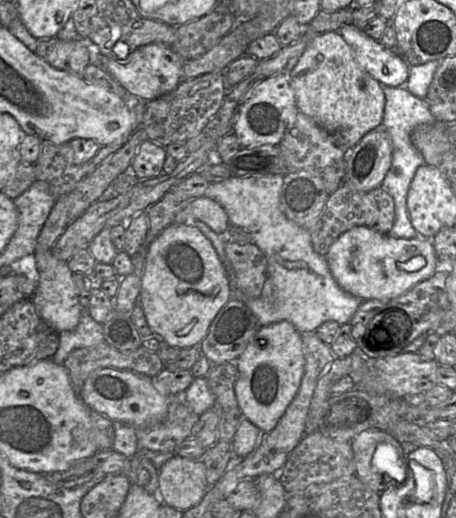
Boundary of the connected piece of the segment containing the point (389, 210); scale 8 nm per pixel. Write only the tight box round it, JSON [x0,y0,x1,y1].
[309,183,395,256]

